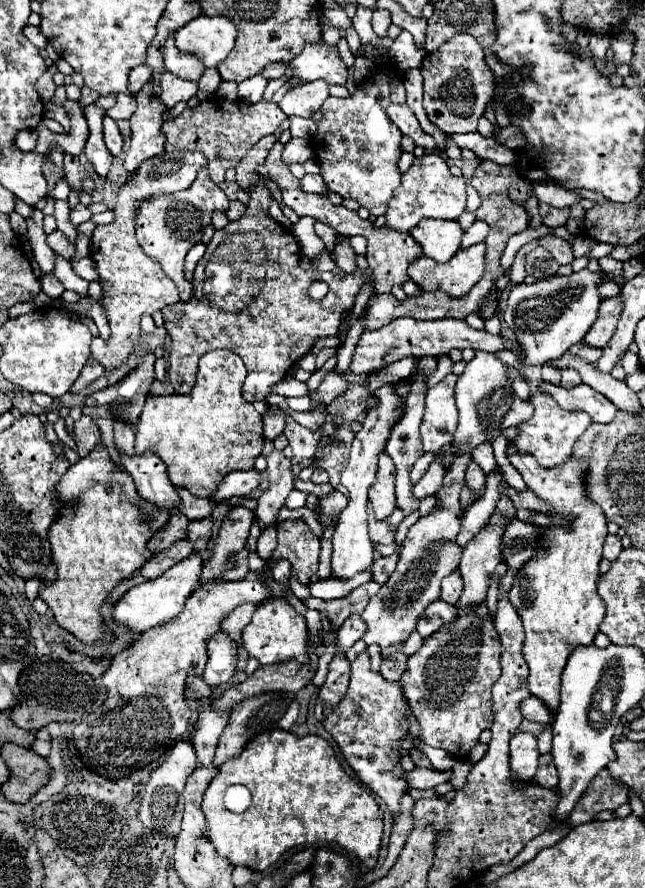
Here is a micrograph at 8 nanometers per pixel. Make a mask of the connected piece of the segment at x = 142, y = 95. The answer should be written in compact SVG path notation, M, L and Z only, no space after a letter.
M150 82L138 92L136 100L138 100L138 110L130 118L132 142L124 158L124 168L128 172L134 172L144 160L162 154L166 144L160 126L162 126L162 112L166 112L168 108L162 106L160 98L152 94Z

